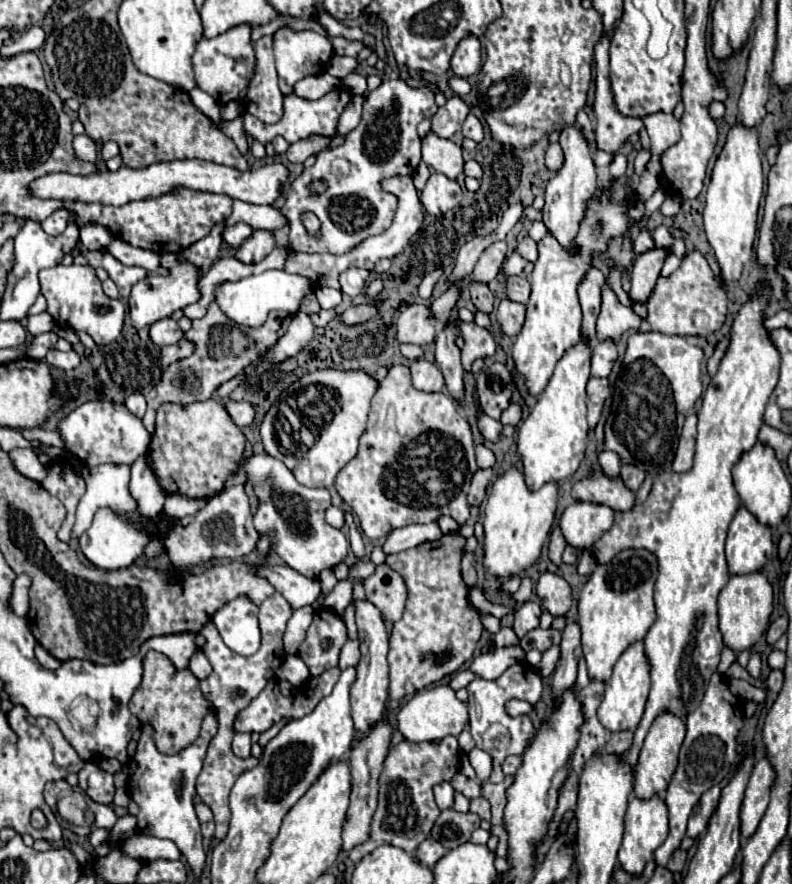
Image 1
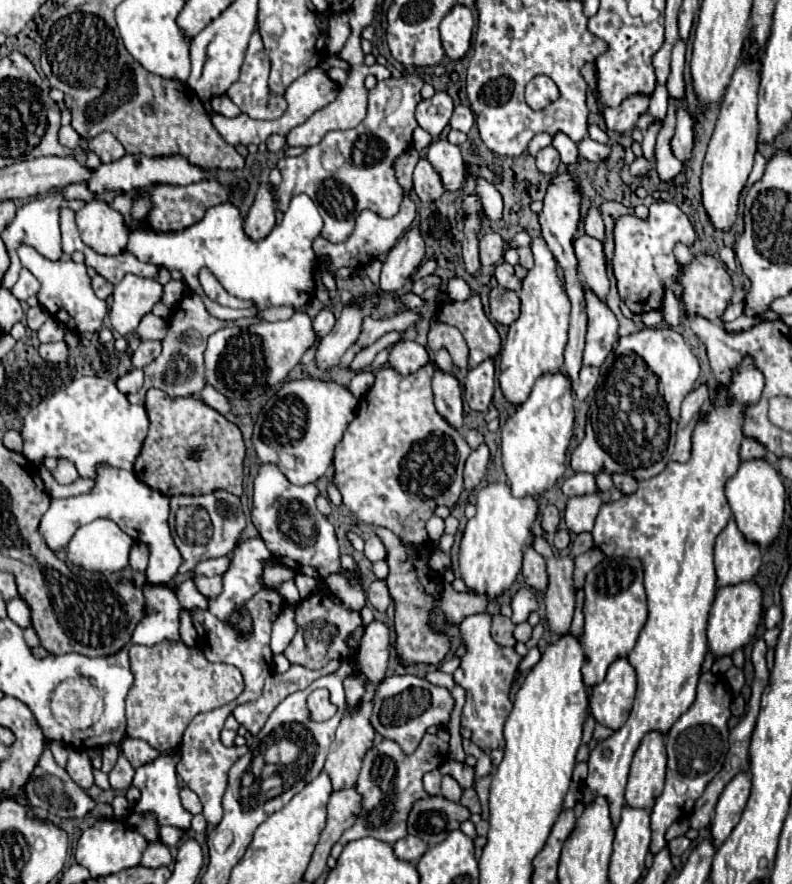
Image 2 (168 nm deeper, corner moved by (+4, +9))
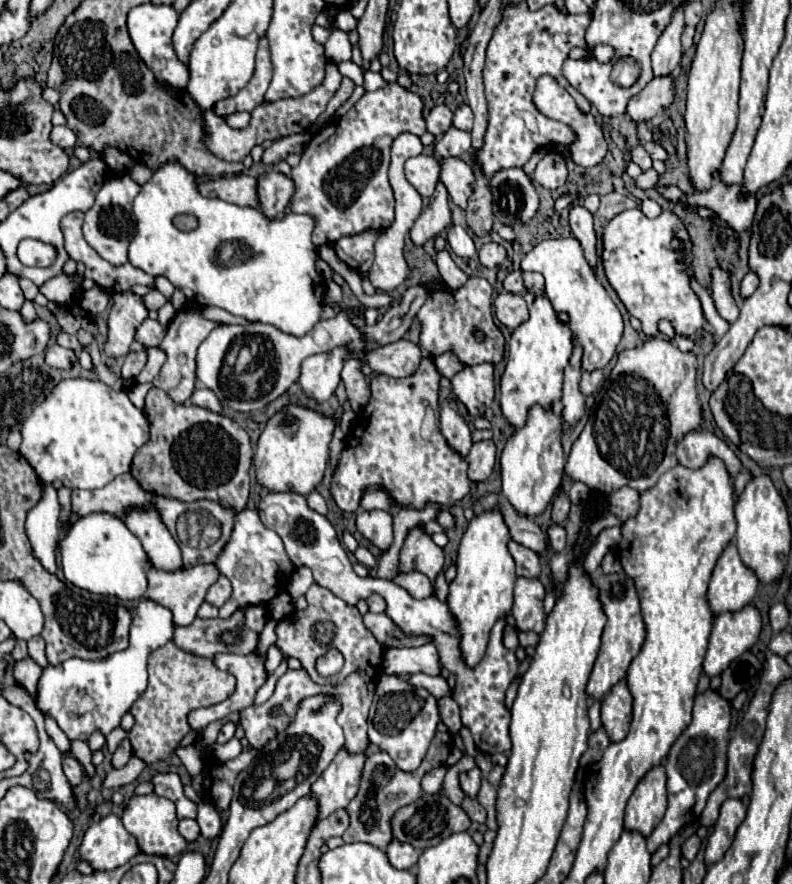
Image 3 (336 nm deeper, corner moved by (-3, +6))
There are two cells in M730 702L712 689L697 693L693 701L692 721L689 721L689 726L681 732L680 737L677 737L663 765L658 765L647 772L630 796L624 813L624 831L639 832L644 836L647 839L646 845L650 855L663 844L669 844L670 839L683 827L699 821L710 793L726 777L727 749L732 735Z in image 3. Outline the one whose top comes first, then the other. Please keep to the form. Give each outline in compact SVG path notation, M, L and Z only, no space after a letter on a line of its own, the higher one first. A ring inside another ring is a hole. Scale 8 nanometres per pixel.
M706 689L697 693L693 701L692 721L681 732L665 761L667 807L666 813L647 838L647 850L654 854L663 844L683 827L697 823L707 803L710 793L724 780L727 772L727 749L731 739L731 701L725 700L718 691Z
M658 765L642 778L630 796L624 813L624 831L650 837L667 807L666 775Z

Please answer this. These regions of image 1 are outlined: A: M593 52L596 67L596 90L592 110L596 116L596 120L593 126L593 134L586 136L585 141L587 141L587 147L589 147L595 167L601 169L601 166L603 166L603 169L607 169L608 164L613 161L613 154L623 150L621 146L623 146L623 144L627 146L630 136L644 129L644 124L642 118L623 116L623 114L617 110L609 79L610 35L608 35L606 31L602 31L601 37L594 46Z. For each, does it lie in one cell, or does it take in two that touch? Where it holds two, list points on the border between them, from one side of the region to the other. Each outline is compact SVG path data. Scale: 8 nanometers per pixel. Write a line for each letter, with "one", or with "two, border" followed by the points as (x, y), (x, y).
A: two, border (593, 134), (596, 145), (612, 155)

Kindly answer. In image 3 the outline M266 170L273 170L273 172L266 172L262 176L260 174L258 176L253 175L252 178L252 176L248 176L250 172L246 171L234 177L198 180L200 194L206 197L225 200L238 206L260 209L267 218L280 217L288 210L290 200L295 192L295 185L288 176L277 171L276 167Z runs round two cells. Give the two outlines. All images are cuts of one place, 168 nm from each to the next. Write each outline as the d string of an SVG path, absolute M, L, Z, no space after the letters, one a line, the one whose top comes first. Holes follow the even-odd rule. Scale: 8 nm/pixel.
M276 167L266 170L273 170L273 172L266 172L266 174L262 174L262 176L260 174L257 176L259 209L267 218L277 218L288 210L290 200L295 192L295 185L288 176L277 171Z
M246 171L234 177L198 180L200 194L238 206L259 209L257 176L253 175L252 178L249 174L250 172Z

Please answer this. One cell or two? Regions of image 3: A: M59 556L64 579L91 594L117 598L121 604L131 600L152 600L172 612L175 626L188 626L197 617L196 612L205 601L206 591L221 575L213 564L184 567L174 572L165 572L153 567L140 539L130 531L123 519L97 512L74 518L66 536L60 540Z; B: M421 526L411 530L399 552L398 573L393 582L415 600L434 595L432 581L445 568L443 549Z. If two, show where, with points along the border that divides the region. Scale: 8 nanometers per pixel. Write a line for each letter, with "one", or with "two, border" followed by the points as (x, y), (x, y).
A: two, border (153, 567), (146, 575), (147, 587), (142, 594), (143, 596)
B: two, border (398, 573), (410, 570), (421, 571), (431, 582)

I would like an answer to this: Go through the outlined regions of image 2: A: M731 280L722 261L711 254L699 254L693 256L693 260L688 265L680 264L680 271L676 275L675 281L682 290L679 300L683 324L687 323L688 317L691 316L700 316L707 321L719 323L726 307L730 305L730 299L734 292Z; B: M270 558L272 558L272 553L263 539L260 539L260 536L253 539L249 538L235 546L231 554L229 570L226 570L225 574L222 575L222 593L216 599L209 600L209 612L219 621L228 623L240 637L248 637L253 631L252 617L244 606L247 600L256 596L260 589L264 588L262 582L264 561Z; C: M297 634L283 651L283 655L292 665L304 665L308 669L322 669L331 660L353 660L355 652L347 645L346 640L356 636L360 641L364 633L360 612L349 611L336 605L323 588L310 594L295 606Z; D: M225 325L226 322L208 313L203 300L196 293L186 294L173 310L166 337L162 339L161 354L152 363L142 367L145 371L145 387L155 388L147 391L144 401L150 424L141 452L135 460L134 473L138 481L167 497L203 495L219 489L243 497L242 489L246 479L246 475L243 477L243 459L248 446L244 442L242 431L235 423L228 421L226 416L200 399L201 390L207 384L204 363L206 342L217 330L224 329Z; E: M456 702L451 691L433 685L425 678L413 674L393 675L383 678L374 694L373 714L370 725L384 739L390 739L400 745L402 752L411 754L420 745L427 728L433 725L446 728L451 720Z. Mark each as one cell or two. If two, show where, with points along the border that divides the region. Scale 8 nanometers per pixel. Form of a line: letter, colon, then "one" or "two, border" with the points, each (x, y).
A: one
B: one
C: one
D: two, border (154, 388), (163, 390), (170, 396), (188, 396), (190, 394), (199, 396)
E: one

